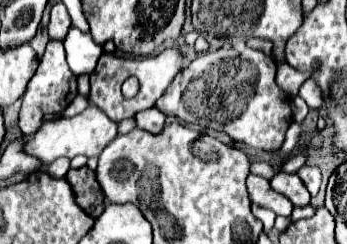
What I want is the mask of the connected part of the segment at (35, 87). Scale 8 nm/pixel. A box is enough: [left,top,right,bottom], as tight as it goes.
[19,40,77,136]

